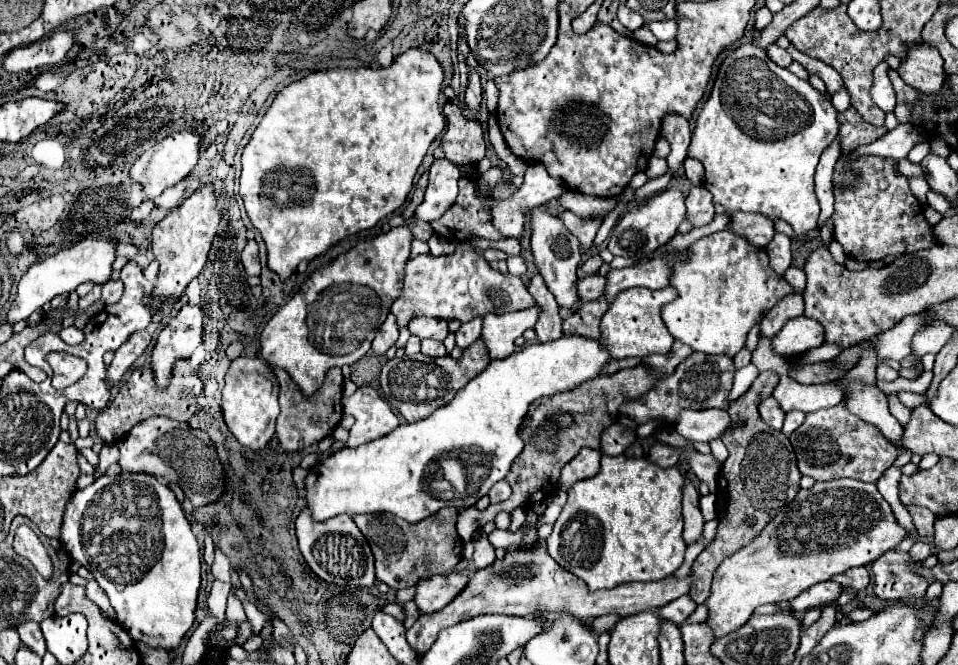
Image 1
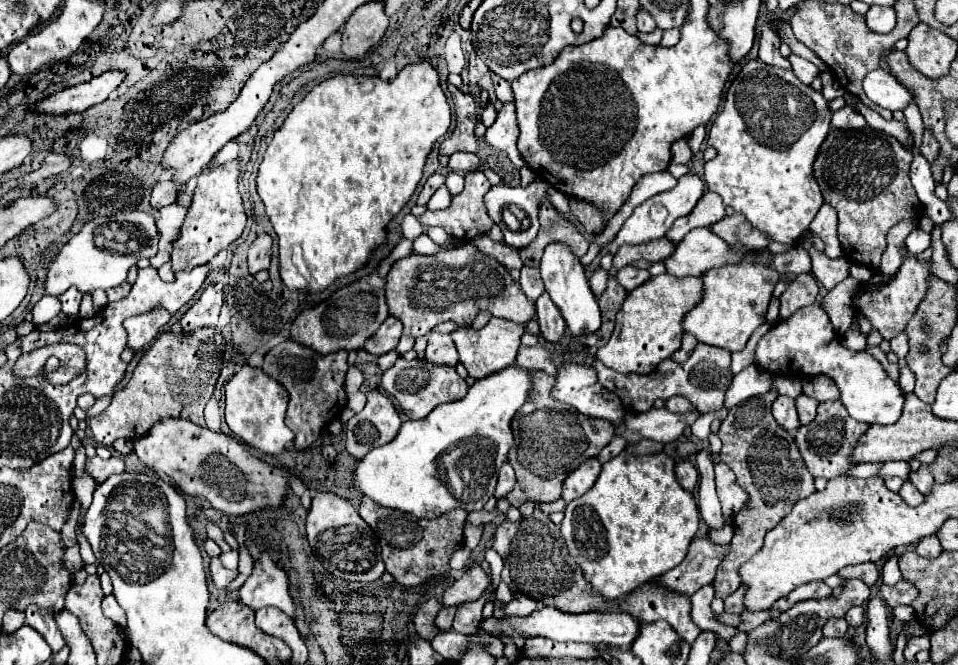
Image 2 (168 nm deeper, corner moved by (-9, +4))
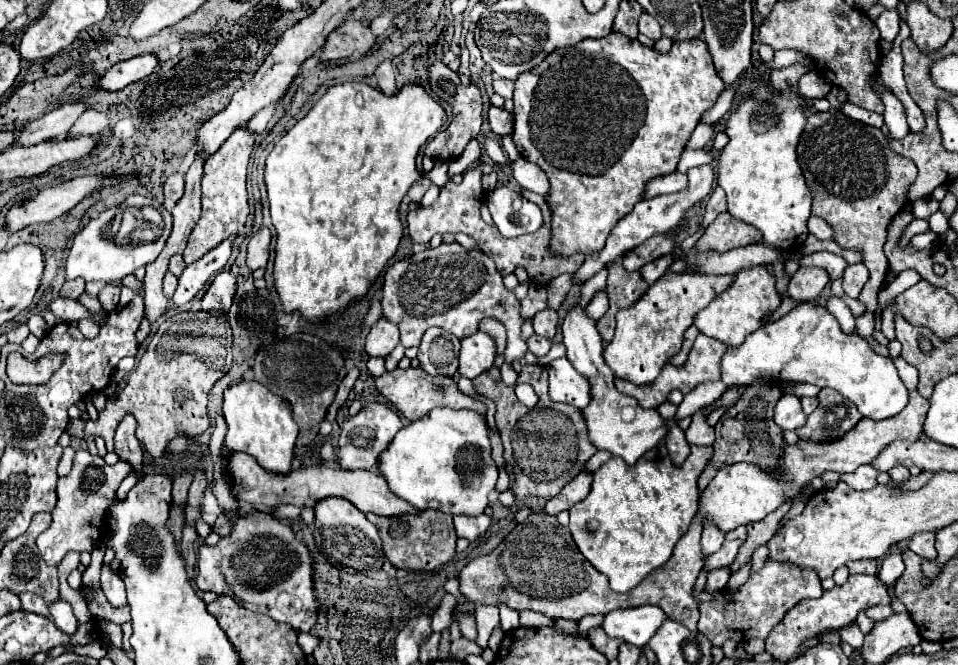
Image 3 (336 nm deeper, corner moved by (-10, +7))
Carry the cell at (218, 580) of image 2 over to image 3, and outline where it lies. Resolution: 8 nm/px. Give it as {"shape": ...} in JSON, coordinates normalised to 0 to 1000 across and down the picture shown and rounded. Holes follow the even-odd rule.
{"shape":[[[264,770],[260,776],[254,776],[245,785],[239,806],[233,806],[229,818],[216,824],[208,821],[208,842],[206,842],[206,866],[204,881],[212,890],[227,890],[229,896],[243,896],[247,908],[252,908],[258,917],[272,920],[283,926],[289,935],[300,935],[312,950],[323,950],[333,923],[333,905],[327,884],[327,836],[316,812],[312,812],[302,788],[295,788],[293,782],[285,779],[283,773]]]}

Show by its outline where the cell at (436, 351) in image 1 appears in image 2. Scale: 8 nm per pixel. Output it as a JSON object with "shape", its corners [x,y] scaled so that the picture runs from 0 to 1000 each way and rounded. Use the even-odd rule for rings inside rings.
{"shape":[[[451,501],[445,522],[445,540],[455,549],[476,549],[478,531],[474,513],[466,501]]]}

